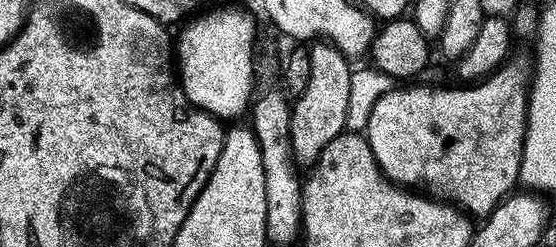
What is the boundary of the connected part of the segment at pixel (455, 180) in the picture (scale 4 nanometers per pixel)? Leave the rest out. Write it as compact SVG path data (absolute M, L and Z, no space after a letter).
M518 56L507 59L501 68L490 73L481 82L471 83L469 86L462 86L455 96L450 96L450 92L446 88L406 88L402 92L402 116L398 116L398 95L397 91L384 94L375 105L372 106L370 117L364 131L367 142L370 143L372 154L376 158L376 162L380 166L382 173L395 184L403 186L418 186L414 184L423 184L425 191L431 197L441 198L443 201L449 202L467 213L476 215L479 218L485 218L515 191L514 184L519 183L518 175L520 174L520 162L522 161L522 147L524 146L524 138L526 137L526 101L528 99L528 89L532 79L532 64L529 59Z

